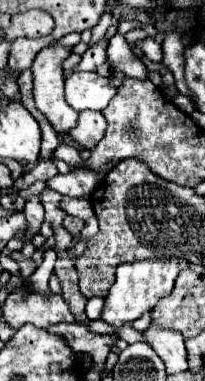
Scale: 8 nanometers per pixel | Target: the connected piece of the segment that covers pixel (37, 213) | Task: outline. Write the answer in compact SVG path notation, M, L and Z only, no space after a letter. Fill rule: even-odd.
M32 197L30 201L26 201L24 217L26 217L26 223L28 223L26 237L32 239L34 235L40 233L40 227L42 227L42 221L44 221L44 207L42 207L38 197Z

